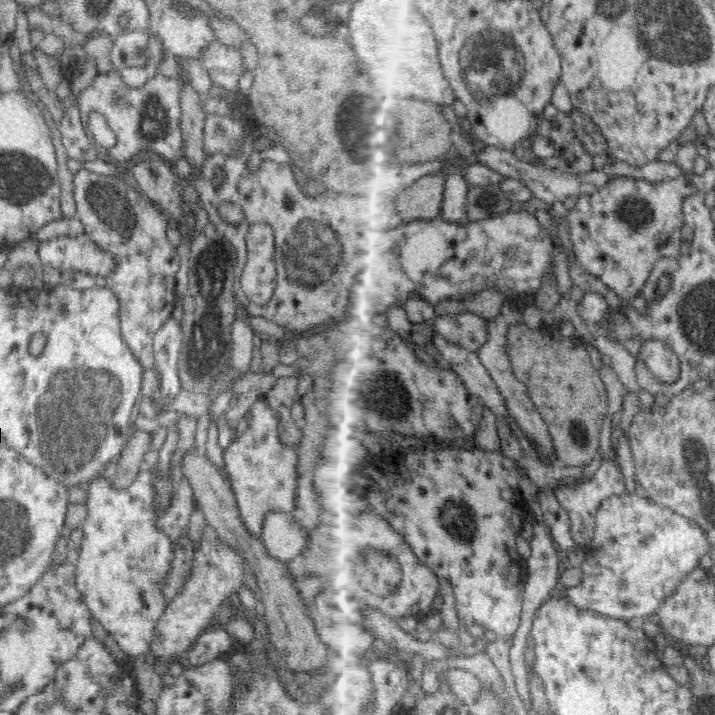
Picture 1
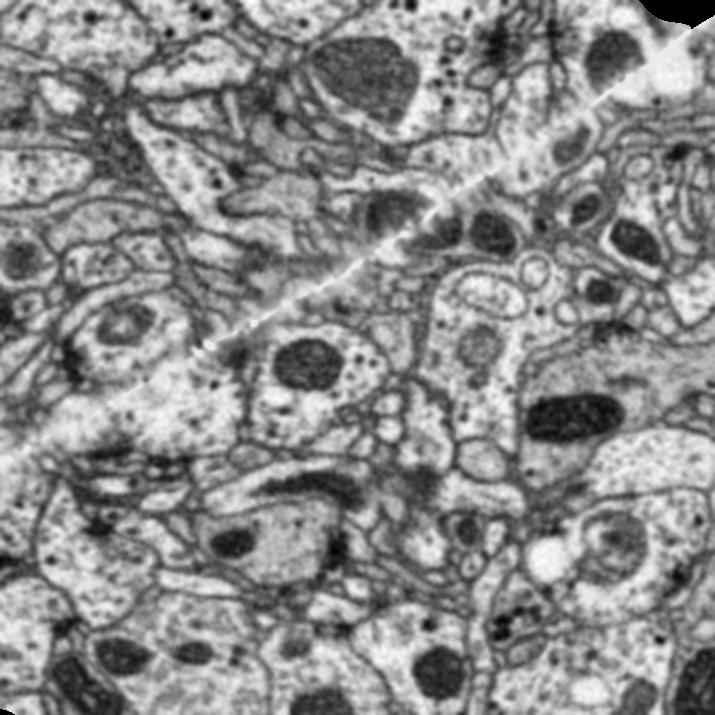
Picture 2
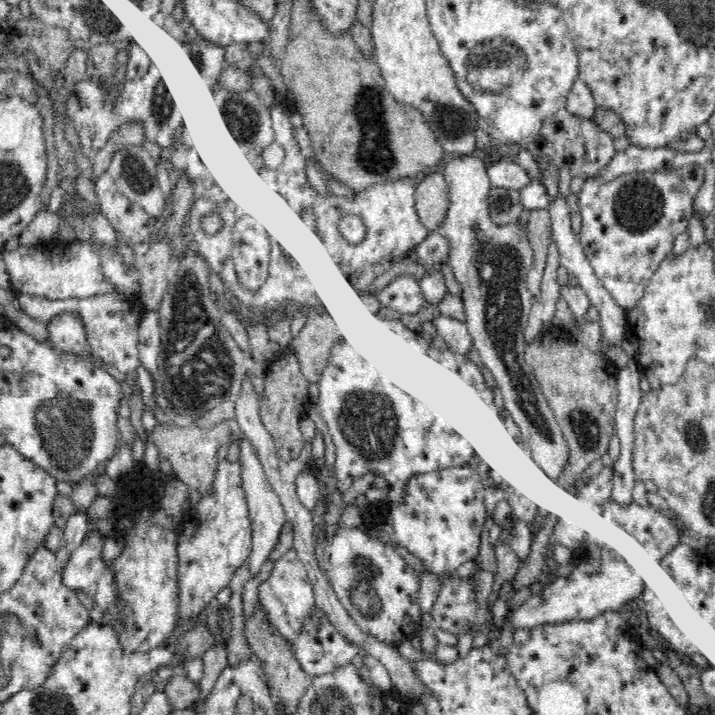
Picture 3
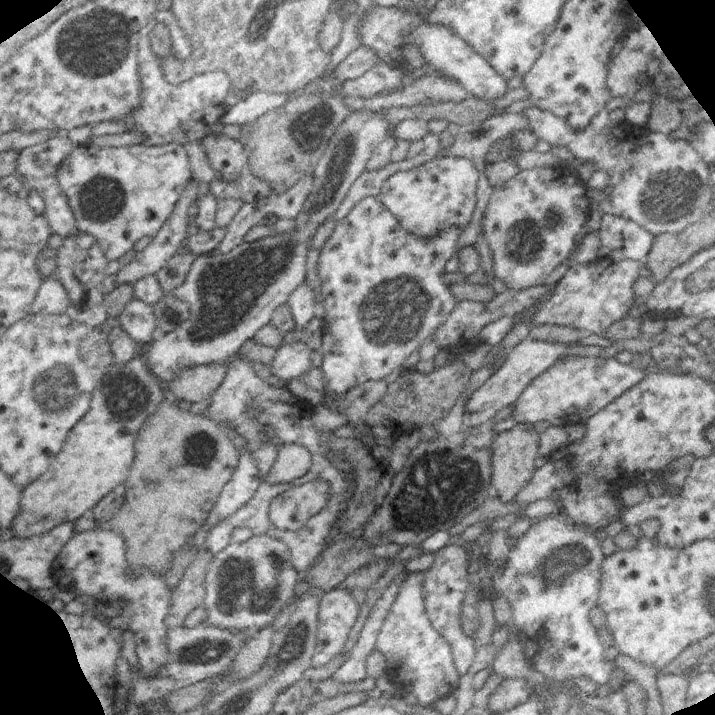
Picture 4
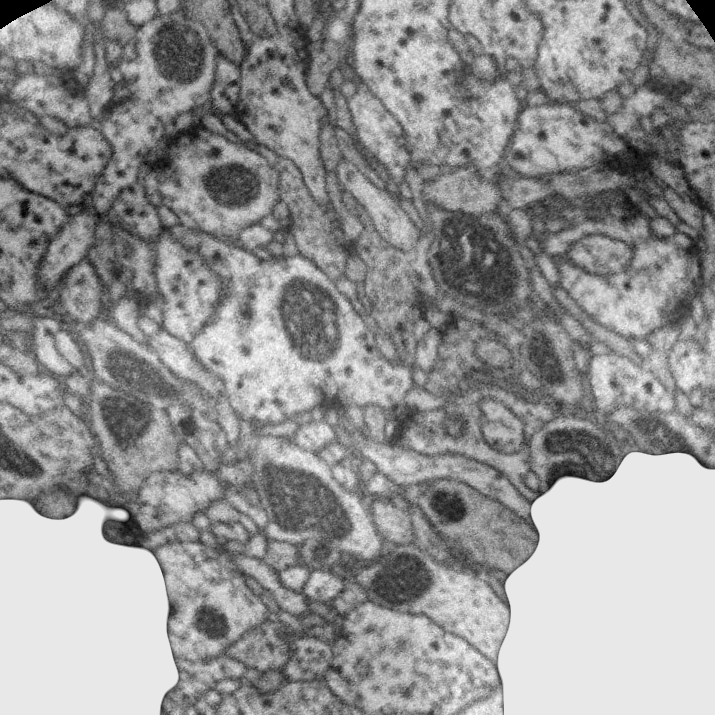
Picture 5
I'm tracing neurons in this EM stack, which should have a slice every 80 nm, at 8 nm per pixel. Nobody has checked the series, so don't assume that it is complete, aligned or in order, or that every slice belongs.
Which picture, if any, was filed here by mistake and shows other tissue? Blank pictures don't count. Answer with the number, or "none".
none

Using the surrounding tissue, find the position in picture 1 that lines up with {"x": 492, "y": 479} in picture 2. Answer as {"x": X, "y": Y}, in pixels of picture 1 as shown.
{"x": 437, "y": 185}

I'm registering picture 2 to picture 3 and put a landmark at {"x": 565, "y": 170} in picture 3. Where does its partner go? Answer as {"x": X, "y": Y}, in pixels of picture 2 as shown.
{"x": 489, "y": 604}

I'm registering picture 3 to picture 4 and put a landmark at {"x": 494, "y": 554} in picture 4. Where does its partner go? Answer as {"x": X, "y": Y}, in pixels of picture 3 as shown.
{"x": 108, "y": 387}

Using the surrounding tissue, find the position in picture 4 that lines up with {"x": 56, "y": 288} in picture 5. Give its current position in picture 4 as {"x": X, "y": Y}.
{"x": 439, "y": 68}

